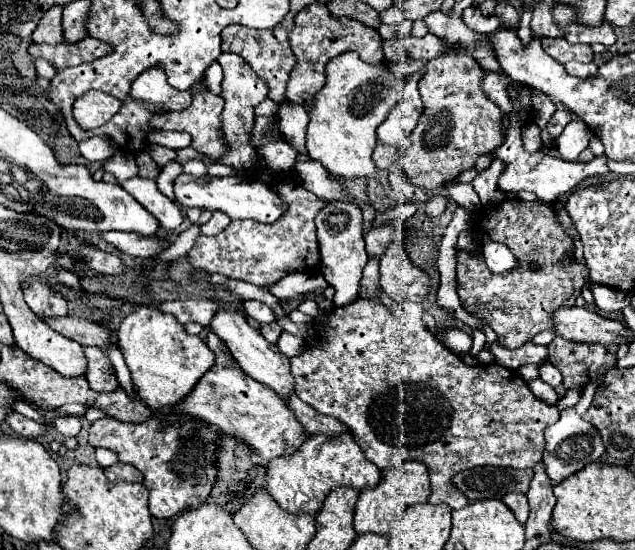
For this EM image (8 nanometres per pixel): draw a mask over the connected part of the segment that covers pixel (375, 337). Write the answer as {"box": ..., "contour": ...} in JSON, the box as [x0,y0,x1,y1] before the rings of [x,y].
{"box":[290,297,560,509],"contour":[[[358,297],[356,301],[352,301],[352,303],[344,305],[344,307],[334,307],[330,311],[326,323],[312,325],[312,331],[308,333],[308,341],[306,341],[302,353],[296,355],[296,357],[290,357],[296,395],[304,403],[308,403],[316,411],[320,411],[322,415],[330,415],[330,417],[338,419],[340,423],[344,423],[350,429],[350,433],[354,435],[356,443],[366,453],[366,457],[378,469],[386,471],[386,469],[392,469],[392,467],[400,467],[400,463],[404,463],[408,459],[422,461],[428,467],[430,481],[432,481],[432,493],[430,493],[428,501],[430,503],[440,503],[442,501],[442,503],[448,503],[452,509],[462,509],[462,507],[468,505],[468,497],[454,485],[454,481],[452,481],[454,475],[458,475],[460,471],[478,467],[478,465],[510,465],[510,467],[516,467],[516,469],[534,467],[542,459],[542,453],[544,453],[544,435],[542,435],[544,427],[548,427],[550,423],[556,423],[560,411],[556,409],[556,405],[548,405],[548,403],[540,401],[538,397],[534,397],[532,391],[528,389],[526,381],[522,379],[522,375],[516,369],[508,369],[508,367],[502,367],[498,363],[492,363],[492,365],[482,365],[482,363],[466,365],[466,363],[462,363],[462,359],[458,355],[454,355],[452,351],[448,351],[448,347],[444,347],[436,339],[436,335],[424,325],[424,321],[422,321],[424,309],[422,309],[420,303],[402,301],[400,307],[402,307],[402,319],[398,319],[386,305]]]}

